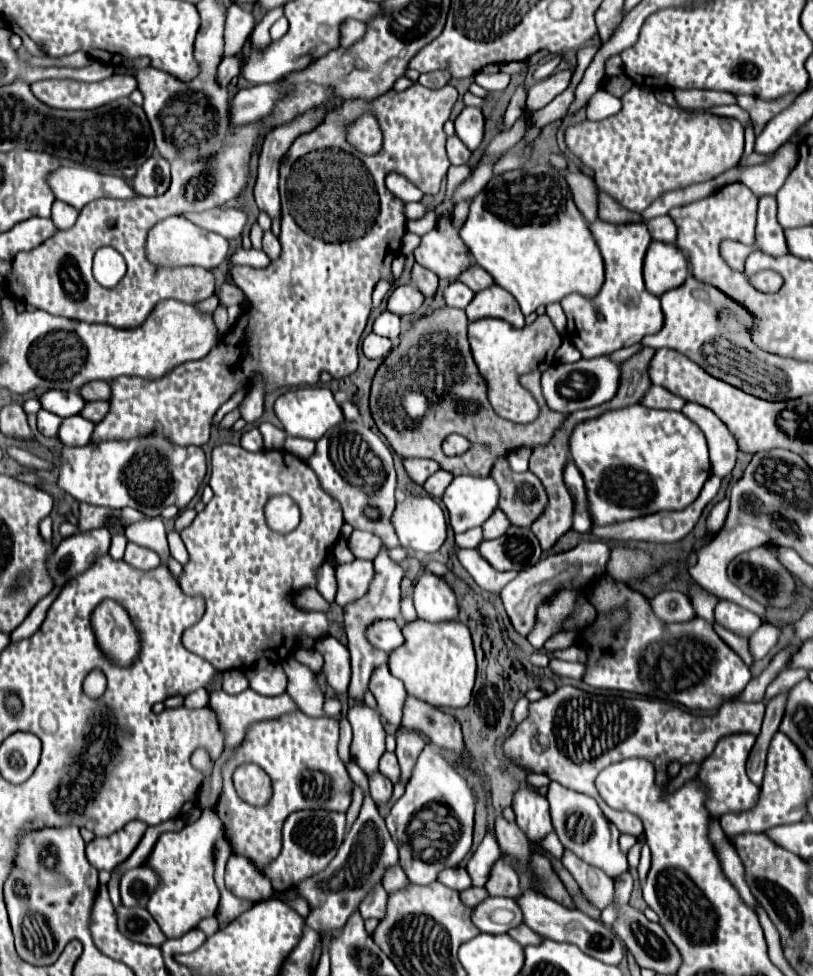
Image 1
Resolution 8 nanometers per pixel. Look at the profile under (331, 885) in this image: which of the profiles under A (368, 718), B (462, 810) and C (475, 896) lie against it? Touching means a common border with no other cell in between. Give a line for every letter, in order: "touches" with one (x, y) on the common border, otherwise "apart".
A: touches (358, 765)
B: touches (393, 839)
C: apart

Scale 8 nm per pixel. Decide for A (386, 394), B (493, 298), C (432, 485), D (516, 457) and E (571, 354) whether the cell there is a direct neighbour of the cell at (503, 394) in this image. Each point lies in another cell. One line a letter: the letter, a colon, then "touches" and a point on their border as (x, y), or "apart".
A: touches (519, 383)
B: touches (499, 319)
C: apart
D: apart
E: touches (558, 349)

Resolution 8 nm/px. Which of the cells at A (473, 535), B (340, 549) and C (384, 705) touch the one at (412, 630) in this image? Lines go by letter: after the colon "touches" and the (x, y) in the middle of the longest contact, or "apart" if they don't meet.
A: apart
B: apart
C: touches (398, 677)

